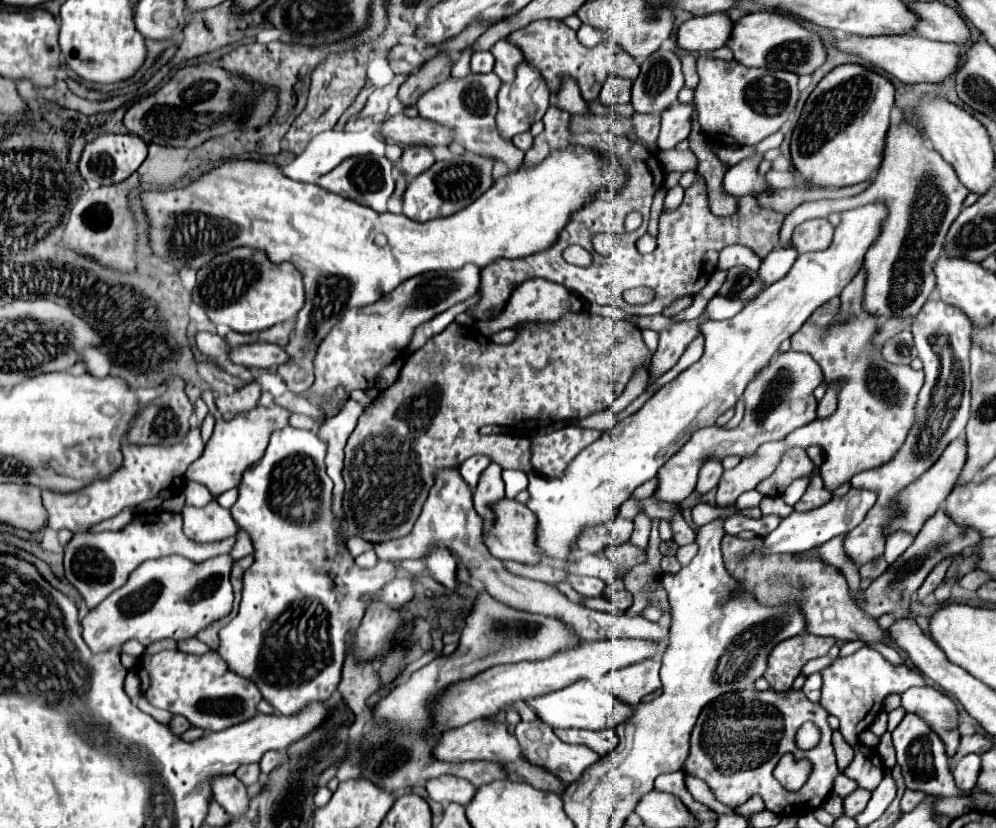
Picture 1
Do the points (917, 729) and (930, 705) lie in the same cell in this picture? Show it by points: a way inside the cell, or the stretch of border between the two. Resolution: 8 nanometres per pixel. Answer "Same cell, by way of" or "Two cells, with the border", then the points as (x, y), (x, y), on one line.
Two cells, with the border (907, 712), (917, 715), (920, 719), (926, 721), (940, 736), (949, 760)

